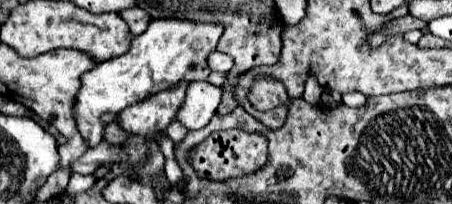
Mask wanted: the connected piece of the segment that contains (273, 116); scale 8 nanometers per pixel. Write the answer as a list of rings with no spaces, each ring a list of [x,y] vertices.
[[[277,106],[277,108],[269,110],[269,112],[255,112],[255,110],[251,110],[249,114],[251,114],[253,118],[257,118],[259,122],[263,122],[267,128],[277,130],[277,128],[281,128],[281,126],[285,124],[285,118],[287,118],[287,106]]]

